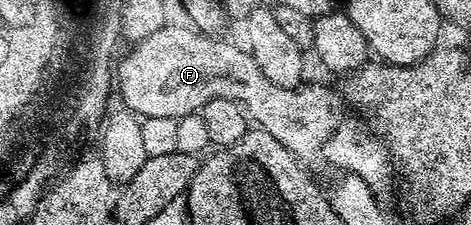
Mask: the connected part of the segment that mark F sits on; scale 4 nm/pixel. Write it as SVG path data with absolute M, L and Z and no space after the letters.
M166 24L160 30L155 30L153 34L147 34L146 37L139 39L139 42L143 44L144 50L140 50L140 58L136 58L136 62L132 62L132 66L128 66L128 78L124 78L124 83L118 86L118 94L128 94L128 101L132 102L132 113L139 116L141 119L157 118L158 116L166 116L167 118L174 118L177 120L184 120L187 114L203 111L204 105L210 100L215 98L225 98L226 100L234 100L239 102L243 109L248 111L248 117L259 129L270 132L270 136L274 136L274 140L278 140L278 144L282 144L287 148L291 154L295 154L301 162L305 164L311 164L313 162L316 166L333 166L336 172L343 172L346 174L357 174L366 180L366 184L373 188L379 188L384 181L388 178L388 166L390 167L390 155L387 146L380 141L379 137L371 129L363 130L350 115L344 111L344 102L331 90L328 86L308 86L308 84L301 84L295 89L278 87L277 84L272 84L270 80L266 78L265 73L255 62L255 58L252 53L249 53L247 49L242 48L239 50L236 46L227 46L224 42L215 42L215 37L205 36L199 29L193 28L191 25L185 24L185 26L172 26L172 24Z

